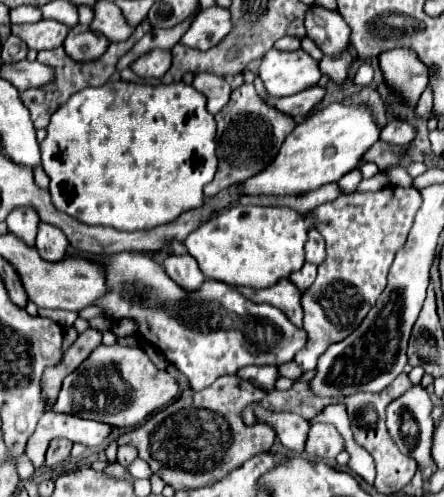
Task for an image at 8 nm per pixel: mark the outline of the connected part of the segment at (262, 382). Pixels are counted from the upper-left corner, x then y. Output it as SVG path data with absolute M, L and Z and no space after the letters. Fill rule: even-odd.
M262 365L262 367L246 367L246 369L240 369L238 375L250 383L254 383L256 387L262 387L262 389L268 389L272 391L276 379L280 377L278 373L278 367L274 365Z

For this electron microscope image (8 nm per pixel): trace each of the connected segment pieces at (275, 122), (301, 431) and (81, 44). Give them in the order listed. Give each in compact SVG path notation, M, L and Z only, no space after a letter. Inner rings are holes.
M244 83L238 89L234 89L228 105L220 113L216 113L214 119L216 119L216 141L218 141L218 171L214 181L204 187L204 197L212 197L216 195L216 191L222 191L232 183L246 181L264 171L268 163L272 163L272 159L278 155L278 149L282 147L286 135L296 127L290 115L282 115L280 111L268 107L258 97L252 83ZM232 151L236 151L234 155L240 157L242 161L240 165L230 161Z
M260 405L254 409L256 423L264 423L274 429L282 445L294 453L304 451L304 435L308 435L310 423L302 419L296 413L284 413L284 411L266 411Z
M88 25L72 27L64 41L66 55L78 63L88 63L88 61L100 59L106 53L108 45L110 45L110 41L104 39L104 35L100 35L100 33L94 33Z

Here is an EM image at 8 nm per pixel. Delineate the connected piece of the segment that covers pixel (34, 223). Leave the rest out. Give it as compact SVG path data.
M18 207L16 211L12 211L12 215L8 215L6 225L8 231L14 233L18 239L22 239L26 245L34 245L36 241L36 233L38 233L38 223L40 217L36 215L36 211L32 211L30 207Z

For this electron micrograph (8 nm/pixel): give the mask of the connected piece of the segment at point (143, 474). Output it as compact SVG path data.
M134 459L134 461L126 467L126 471L128 471L132 477L136 477L136 479L148 479L148 477L152 475L148 463L142 461L142 459Z

